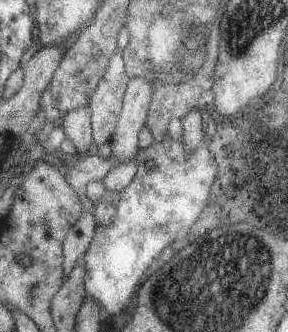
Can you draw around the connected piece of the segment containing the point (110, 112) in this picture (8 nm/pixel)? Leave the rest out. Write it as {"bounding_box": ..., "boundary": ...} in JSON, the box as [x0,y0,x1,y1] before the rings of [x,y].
{"bounding_box":[89,47,129,147],"boundary":[[[115,47],[113,55],[109,57],[107,69],[103,71],[95,91],[89,97],[89,111],[91,111],[91,129],[93,129],[93,143],[99,147],[107,143],[113,135],[113,129],[119,119],[119,111],[123,105],[123,95],[127,89],[129,77],[125,75],[125,61],[123,53]]]}

